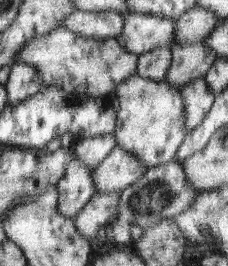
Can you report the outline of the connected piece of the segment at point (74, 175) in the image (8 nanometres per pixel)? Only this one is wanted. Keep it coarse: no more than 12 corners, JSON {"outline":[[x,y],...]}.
{"outline":[[71,158],[57,208],[73,218],[95,196],[94,167]]}

